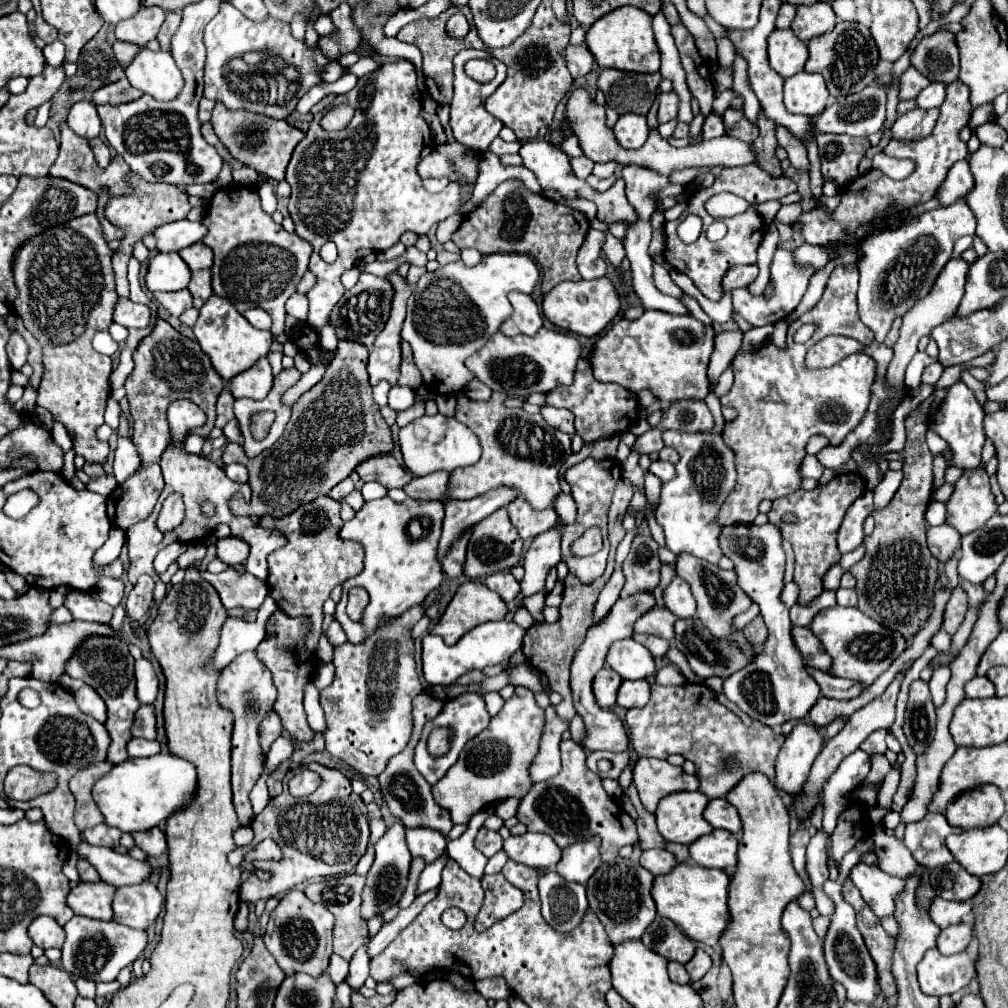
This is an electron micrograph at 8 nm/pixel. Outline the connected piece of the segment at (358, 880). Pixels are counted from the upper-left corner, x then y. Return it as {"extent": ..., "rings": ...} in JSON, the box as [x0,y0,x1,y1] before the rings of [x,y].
{"extent":[305,875,367,961],"rings":[[[335,875],[327,877],[323,881],[311,883],[305,887],[305,895],[315,901],[325,905],[333,915],[335,915],[335,929],[333,929],[333,951],[341,955],[345,961],[353,957],[353,949],[359,949],[367,941],[367,923],[361,921],[359,905],[361,905],[361,889],[365,885],[365,877],[361,875]]]}

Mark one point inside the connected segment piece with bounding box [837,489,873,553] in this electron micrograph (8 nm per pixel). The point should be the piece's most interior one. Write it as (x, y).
(851, 534)

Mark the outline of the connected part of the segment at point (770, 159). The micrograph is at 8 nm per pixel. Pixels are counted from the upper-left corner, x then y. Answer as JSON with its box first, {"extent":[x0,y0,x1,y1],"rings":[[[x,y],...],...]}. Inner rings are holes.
{"extent":[753,115,785,179],"rings":[[[759,115],[759,137],[753,143],[755,149],[755,163],[767,171],[771,177],[779,179],[785,177],[783,169],[779,167],[779,159],[775,157],[775,147],[777,147],[777,139],[775,139],[775,123],[771,123],[769,119],[765,119],[765,115]]]}

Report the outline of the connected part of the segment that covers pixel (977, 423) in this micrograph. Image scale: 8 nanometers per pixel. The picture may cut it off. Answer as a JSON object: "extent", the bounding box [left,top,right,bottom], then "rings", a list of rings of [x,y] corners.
{"extent":[931,381,985,467],"rings":[[[957,381],[955,385],[949,387],[945,401],[941,403],[941,407],[931,415],[931,429],[935,433],[939,433],[951,449],[951,465],[959,465],[959,467],[971,467],[971,465],[981,465],[981,449],[985,443],[985,431],[983,431],[983,417],[985,411],[983,407],[977,403],[975,395],[969,391],[969,387],[963,381]]]}

